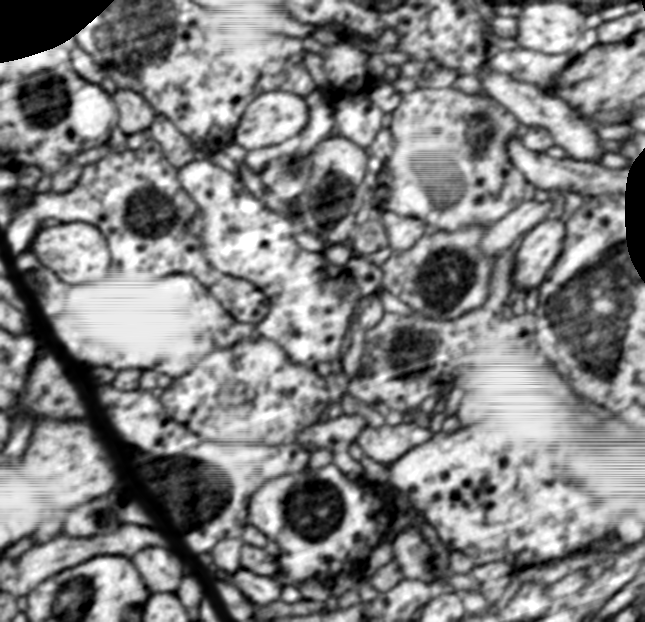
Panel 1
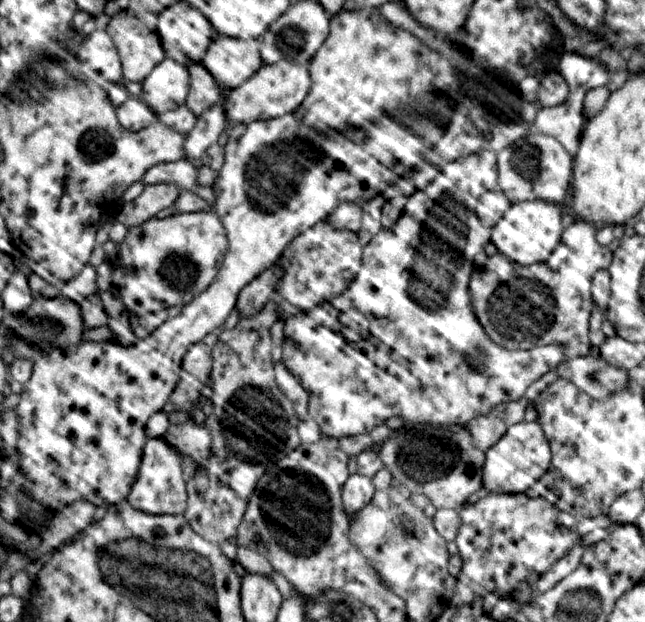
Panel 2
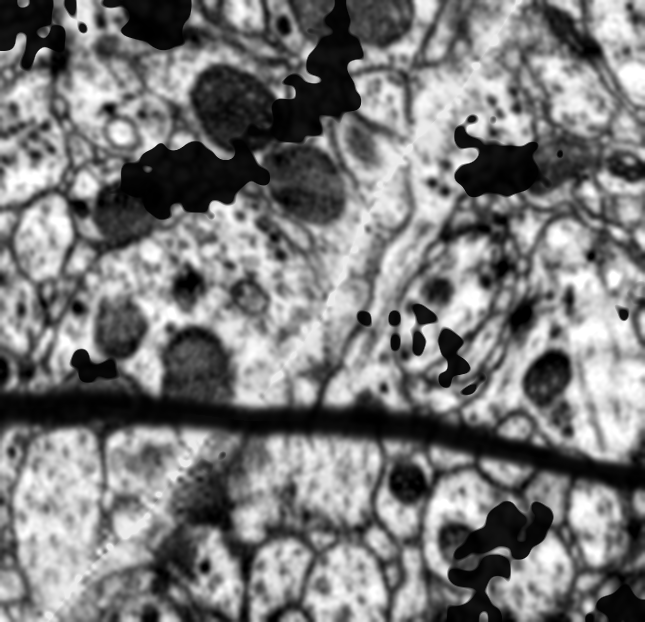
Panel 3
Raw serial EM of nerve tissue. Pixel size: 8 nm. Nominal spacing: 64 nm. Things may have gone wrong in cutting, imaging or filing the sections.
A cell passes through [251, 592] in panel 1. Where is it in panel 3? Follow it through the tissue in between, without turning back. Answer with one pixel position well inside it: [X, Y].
[444, 398]

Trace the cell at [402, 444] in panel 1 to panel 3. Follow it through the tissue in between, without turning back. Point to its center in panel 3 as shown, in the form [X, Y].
[392, 204]

